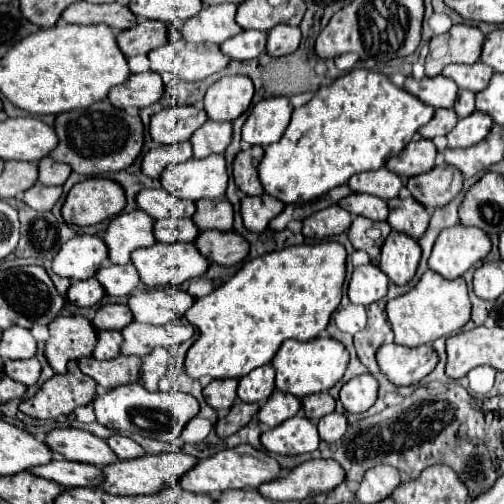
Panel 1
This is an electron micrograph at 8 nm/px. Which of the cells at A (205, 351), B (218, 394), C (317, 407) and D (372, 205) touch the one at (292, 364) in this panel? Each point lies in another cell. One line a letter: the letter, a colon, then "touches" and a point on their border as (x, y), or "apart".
A: touches (297, 340)
B: apart
C: touches (313, 393)
D: apart

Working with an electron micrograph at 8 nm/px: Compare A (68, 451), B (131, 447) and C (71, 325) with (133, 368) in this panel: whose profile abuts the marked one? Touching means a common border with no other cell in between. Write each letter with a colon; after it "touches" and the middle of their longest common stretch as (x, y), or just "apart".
A: apart
B: apart
C: touches (84, 356)

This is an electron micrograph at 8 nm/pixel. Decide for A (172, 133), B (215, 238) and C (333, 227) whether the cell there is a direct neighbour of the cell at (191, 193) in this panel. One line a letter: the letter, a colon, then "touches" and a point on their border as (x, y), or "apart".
A: apart
B: apart
C: apart

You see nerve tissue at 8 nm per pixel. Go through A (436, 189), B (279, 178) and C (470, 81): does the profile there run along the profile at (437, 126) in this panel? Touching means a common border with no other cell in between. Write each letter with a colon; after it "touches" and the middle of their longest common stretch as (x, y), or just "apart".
A: apart
B: touches (427, 123)
C: apart

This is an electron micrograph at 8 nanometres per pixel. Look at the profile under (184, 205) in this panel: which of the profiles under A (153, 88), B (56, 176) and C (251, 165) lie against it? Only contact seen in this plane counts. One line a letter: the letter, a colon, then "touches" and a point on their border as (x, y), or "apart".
A: apart
B: apart
C: apart

